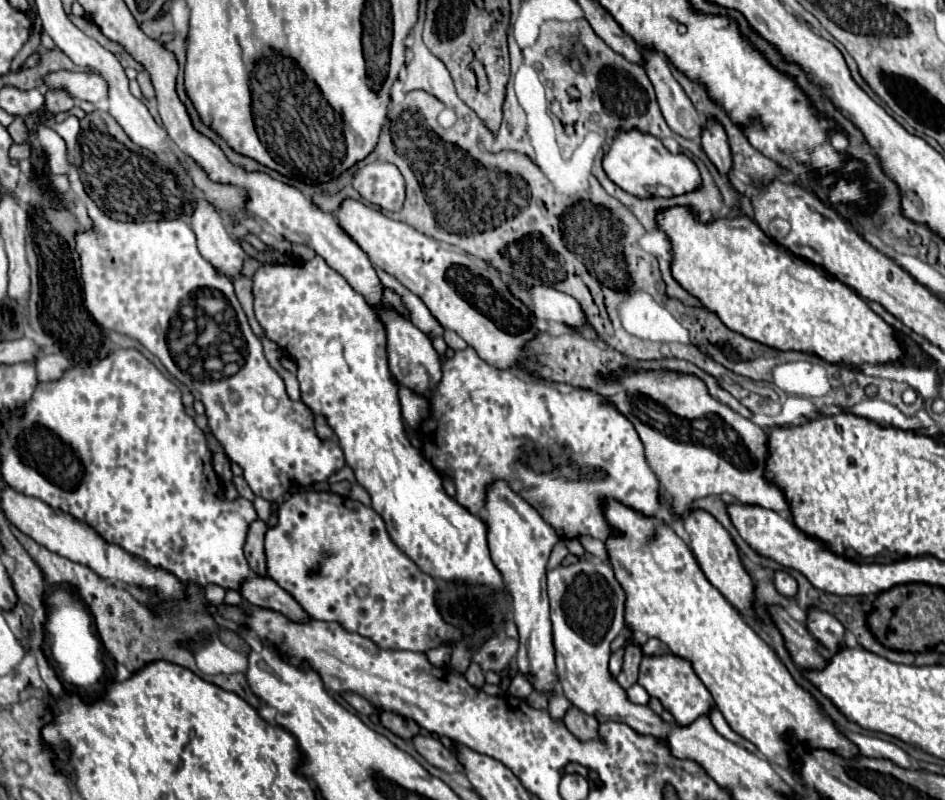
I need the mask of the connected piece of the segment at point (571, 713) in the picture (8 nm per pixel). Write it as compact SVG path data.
M570 705L570 709L566 711L566 727L580 739L580 741L588 741L588 739L596 739L596 731L598 731L598 721L592 715L586 715L584 711L578 711L578 707Z

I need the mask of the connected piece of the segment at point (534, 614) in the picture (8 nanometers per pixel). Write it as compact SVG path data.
M498 479L494 483L488 483L486 487L486 517L484 523L488 527L488 545L490 545L490 555L496 565L496 569L504 577L504 585L512 597L512 607L514 607L514 623L518 627L520 635L520 651L516 655L516 665L522 673L526 673L532 681L532 685L540 691L550 691L554 677L556 677L556 665L554 665L554 645L552 645L552 627L550 627L550 617L548 617L548 595L546 595L546 563L550 557L550 551L556 543L562 541L558 531L550 523L542 519L542 515L526 501L522 499L516 491L510 489L510 485L504 479Z

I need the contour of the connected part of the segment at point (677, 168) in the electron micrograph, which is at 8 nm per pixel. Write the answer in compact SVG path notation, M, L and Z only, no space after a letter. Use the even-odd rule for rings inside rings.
M636 129L620 131L610 145L610 151L604 155L604 171L606 175L630 195L648 199L648 197L676 197L690 191L698 191L702 187L702 177L696 163L684 153L672 155L656 137L644 135Z

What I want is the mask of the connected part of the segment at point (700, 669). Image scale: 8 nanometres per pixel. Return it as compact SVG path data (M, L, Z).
M606 503L602 511L606 511L606 523L614 527L614 535L604 545L614 575L626 593L624 619L632 631L624 647L610 657L610 673L614 677L622 669L628 645L642 647L648 639L656 637L672 655L692 665L728 725L752 741L772 763L788 767L788 741L782 739L784 731L790 731L794 741L806 741L816 749L832 749L844 757L858 753L856 745L840 735L832 721L820 713L812 695L794 683L768 643L706 579L688 545L668 523L654 515L630 511L622 503Z

